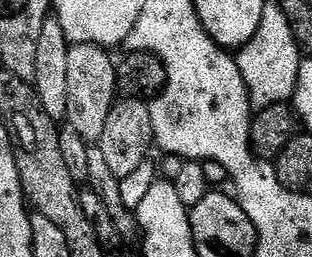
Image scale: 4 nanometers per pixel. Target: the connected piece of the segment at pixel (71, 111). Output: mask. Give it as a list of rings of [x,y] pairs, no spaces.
[[[71,45],[68,51],[68,111],[66,121],[88,143],[96,143],[104,135],[104,127],[108,127],[108,115],[112,111],[114,102],[119,96],[118,71],[115,58],[110,58],[101,45]]]

